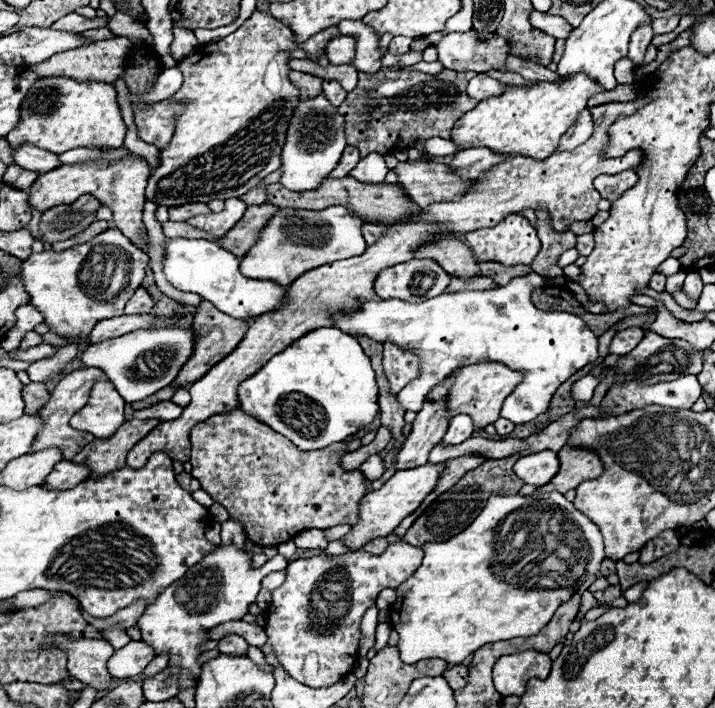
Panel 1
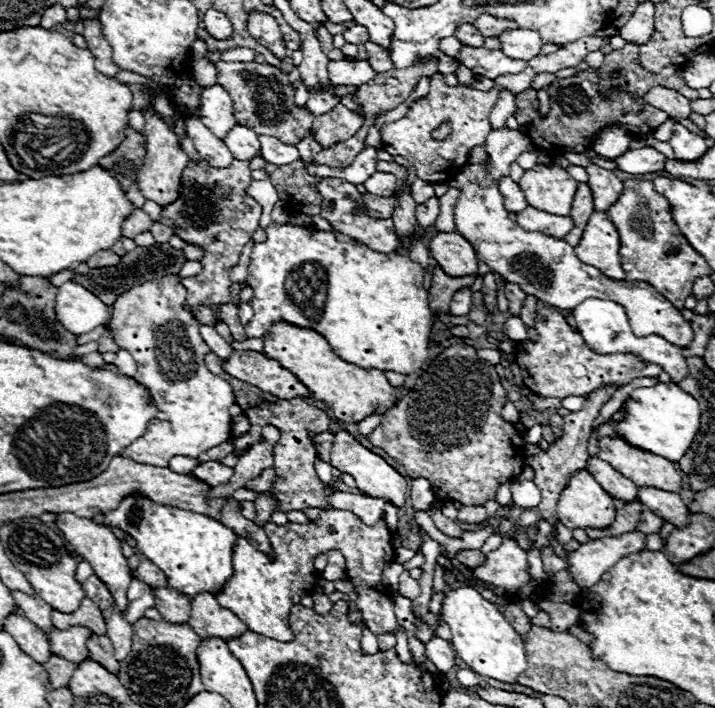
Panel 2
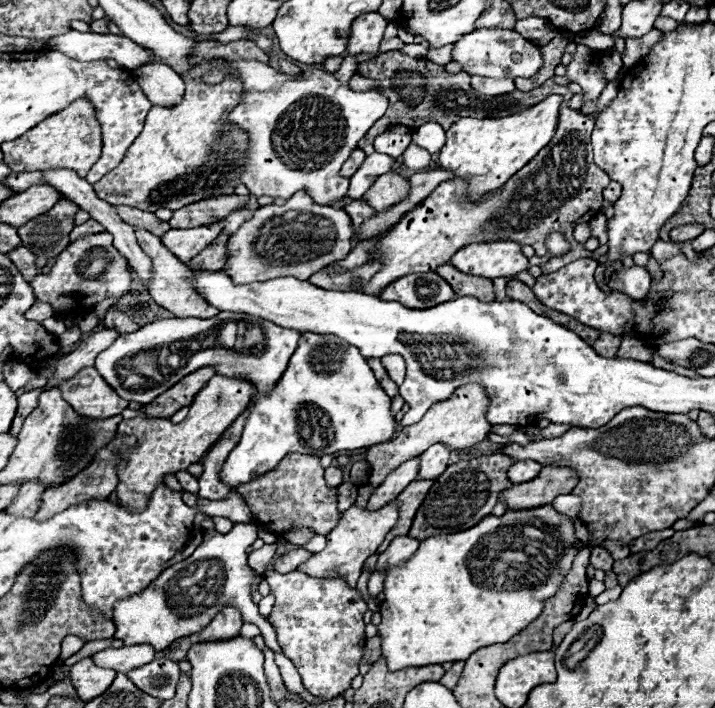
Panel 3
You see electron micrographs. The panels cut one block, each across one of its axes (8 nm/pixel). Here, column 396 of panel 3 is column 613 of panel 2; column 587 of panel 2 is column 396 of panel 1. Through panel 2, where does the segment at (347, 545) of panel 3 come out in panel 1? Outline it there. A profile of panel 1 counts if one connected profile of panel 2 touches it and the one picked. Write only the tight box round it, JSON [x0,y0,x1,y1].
[344,464,446,550]

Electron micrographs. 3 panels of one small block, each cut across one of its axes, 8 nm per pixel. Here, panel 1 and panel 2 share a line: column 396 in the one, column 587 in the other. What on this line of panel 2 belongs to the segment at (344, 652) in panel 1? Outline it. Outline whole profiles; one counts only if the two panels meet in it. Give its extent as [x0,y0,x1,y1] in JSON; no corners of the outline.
[568,530,646,588]

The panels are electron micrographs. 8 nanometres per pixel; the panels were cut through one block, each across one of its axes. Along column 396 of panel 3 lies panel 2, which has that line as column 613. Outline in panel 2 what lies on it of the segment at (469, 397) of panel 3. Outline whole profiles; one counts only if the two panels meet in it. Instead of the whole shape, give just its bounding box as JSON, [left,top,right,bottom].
[600,436,682,492]

